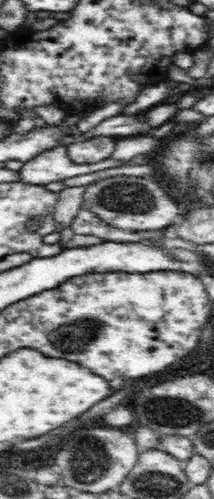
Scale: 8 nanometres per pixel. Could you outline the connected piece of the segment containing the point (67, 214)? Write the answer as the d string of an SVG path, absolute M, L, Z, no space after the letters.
M97 181L78 187L66 187L55 194L57 199L53 201L52 214L56 221L56 231L60 232L62 228L71 226L78 209L82 207L85 190L94 183Z

